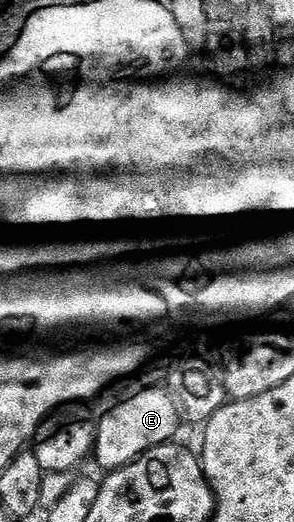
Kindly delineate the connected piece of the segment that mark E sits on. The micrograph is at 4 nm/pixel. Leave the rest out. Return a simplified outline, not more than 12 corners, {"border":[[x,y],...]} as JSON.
{"border":[[165,388],[138,393],[96,421],[93,460],[106,475],[178,433]]}

